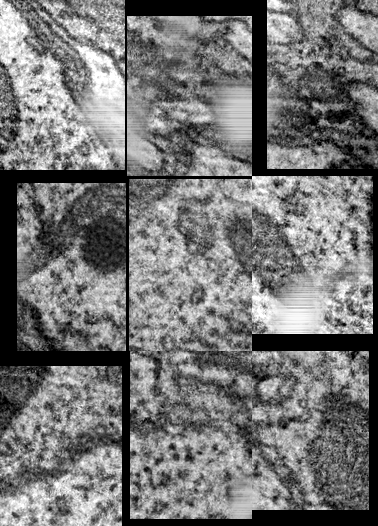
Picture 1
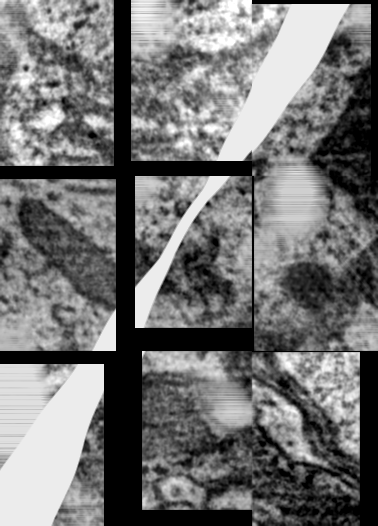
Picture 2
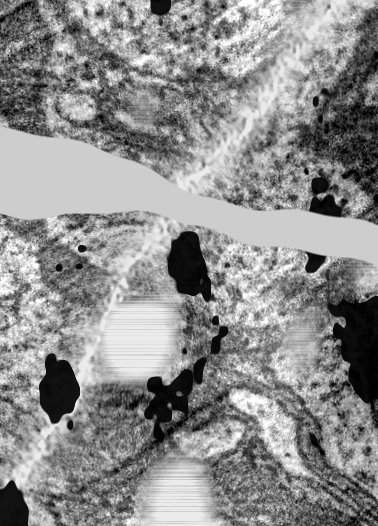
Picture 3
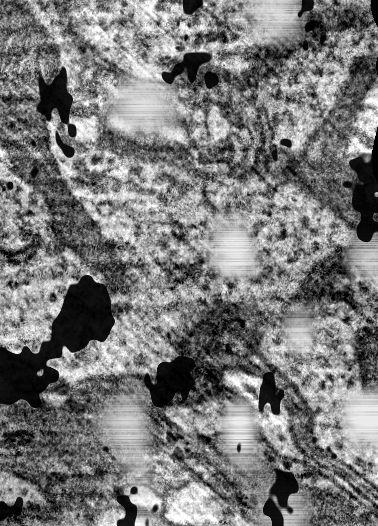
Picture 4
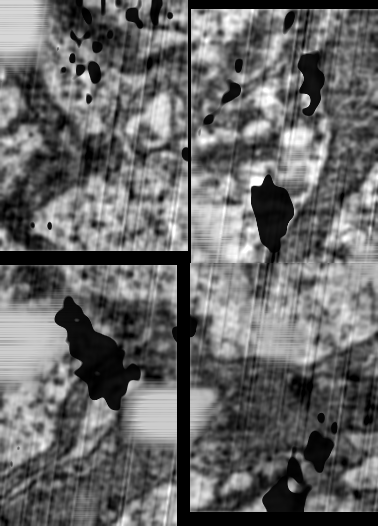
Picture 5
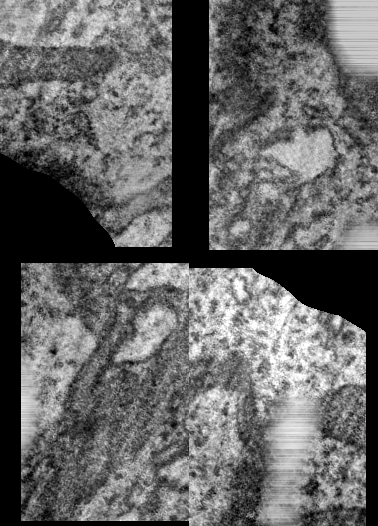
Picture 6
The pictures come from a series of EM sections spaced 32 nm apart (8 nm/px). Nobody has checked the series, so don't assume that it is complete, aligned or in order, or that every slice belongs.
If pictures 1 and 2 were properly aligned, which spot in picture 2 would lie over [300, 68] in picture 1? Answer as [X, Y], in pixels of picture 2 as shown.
[151, 453]

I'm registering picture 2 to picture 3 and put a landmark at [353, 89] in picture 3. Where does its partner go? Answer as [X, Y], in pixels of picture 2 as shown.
[342, 135]

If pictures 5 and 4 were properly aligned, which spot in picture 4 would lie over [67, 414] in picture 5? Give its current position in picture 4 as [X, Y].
[297, 413]

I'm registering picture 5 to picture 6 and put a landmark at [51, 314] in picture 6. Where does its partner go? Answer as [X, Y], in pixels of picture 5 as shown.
[221, 303]

